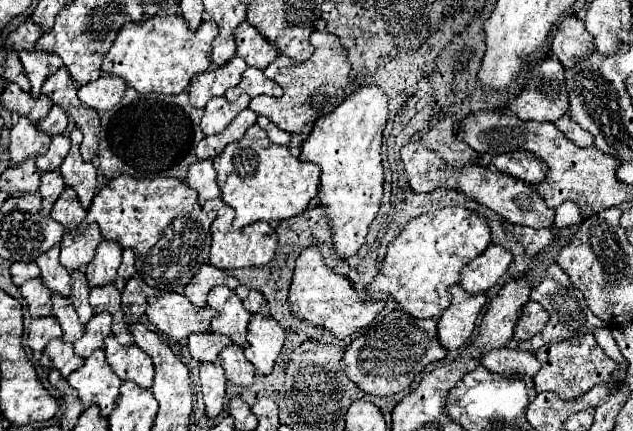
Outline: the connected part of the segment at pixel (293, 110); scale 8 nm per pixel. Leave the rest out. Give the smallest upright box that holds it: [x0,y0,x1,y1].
[249,31,351,133]

